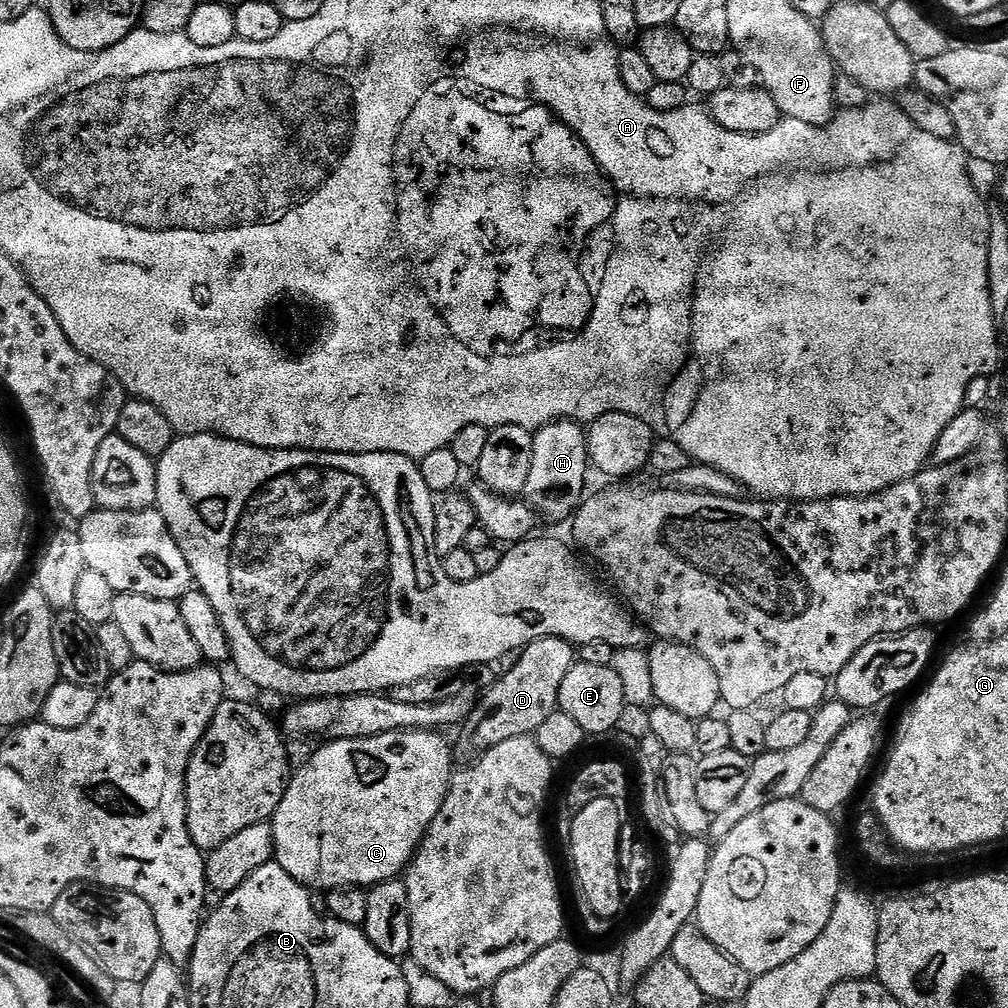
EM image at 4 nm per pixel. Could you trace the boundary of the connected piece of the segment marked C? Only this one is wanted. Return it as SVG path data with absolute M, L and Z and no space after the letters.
M418 728L416 730L398 730L390 734L378 734L374 738L358 738L357 740L333 740L325 743L325 748L320 748L300 769L295 769L294 775L289 779L288 788L284 792L282 802L278 810L272 815L270 821L272 826L272 837L274 838L275 863L290 874L298 883L305 888L323 889L329 888L359 888L380 884L383 880L395 880L411 864L416 849L424 840L428 832L430 822L438 818L438 810L442 810L442 802L446 802L448 788L452 784L454 775L454 761L452 759L453 745L447 740L447 735L436 730Z

